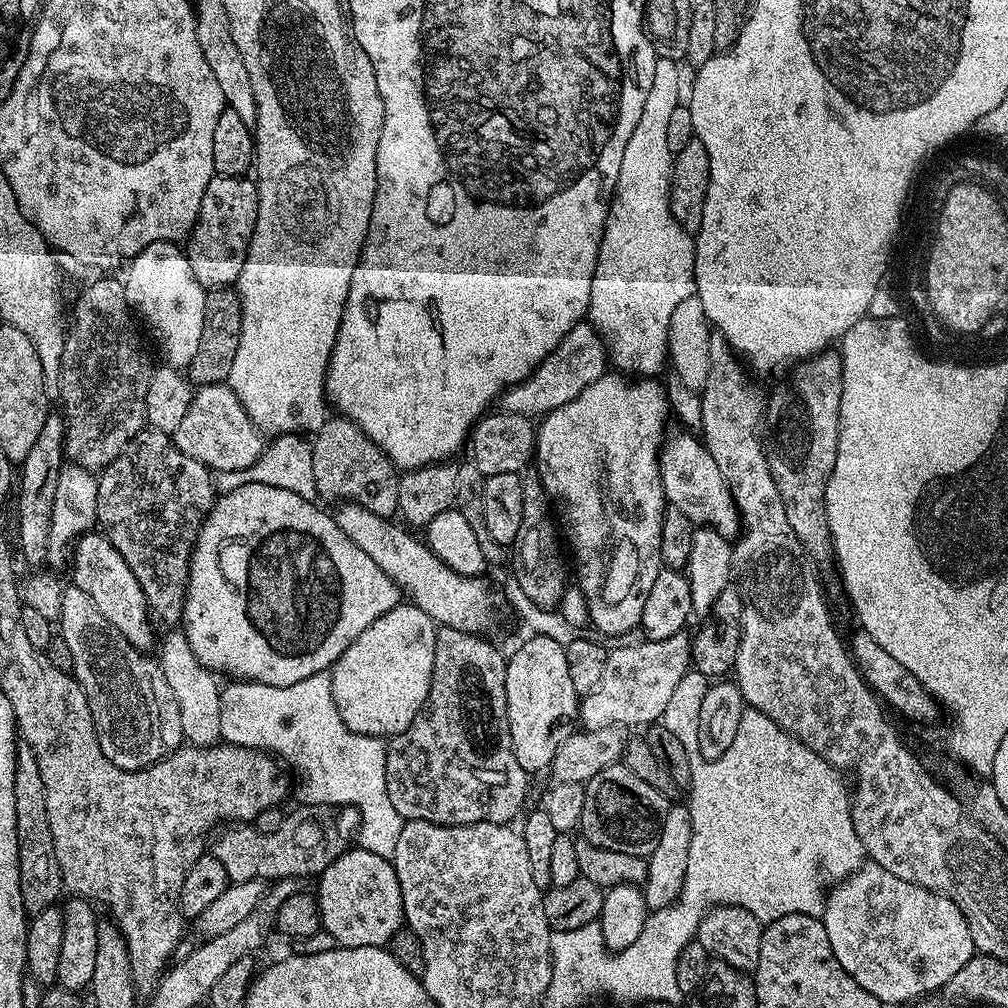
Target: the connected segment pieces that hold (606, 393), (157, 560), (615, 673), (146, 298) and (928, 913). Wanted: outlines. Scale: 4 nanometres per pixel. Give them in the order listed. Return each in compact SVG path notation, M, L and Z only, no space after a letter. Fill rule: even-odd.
M606 374L602 378L598 378L594 382L590 382L590 386L586 386L577 394L577 396L573 396L570 402L566 402L562 406L558 406L553 410L553 412L548 413L547 416L543 417L539 421L538 427L536 428L536 450L534 453L534 472L535 475L539 476L540 481L542 482L542 486L546 490L546 494L548 495L549 501L554 502L555 507L559 509L561 508L564 511L564 524L562 520L562 528L568 531L568 540L572 543L572 552L576 555L576 572L574 568L574 576L578 579L578 586L582 590L582 594L588 600L588 619L590 621L591 627L594 629L597 628L600 632L605 632L608 636L624 636L628 631L633 628L633 630L639 629L640 619L642 618L642 608L646 606L646 594L650 594L650 586L654 586L654 578L658 578L658 574L660 573L660 569L662 567L660 562L660 543L662 542L662 518L664 517L664 510L666 507L666 501L664 499L664 487L662 486L662 478L660 477L660 450L666 439L666 431L664 432L664 427L667 426L668 420L670 421L670 405L668 403L668 398L666 395L666 388L663 383L657 382L652 378L629 378L624 374L615 374L616 376L612 376L612 374Z
M166 432L138 433L99 473L96 523L126 558L126 566L134 570L153 621L165 624L165 629L175 629L181 623L192 547L217 499L213 473L190 454L182 454Z
M687 631L665 640L641 639L639 643L624 644L609 651L606 670L602 670L602 682L598 682L596 689L580 701L578 720L585 729L651 726L663 717L666 702L670 702L674 690L685 683L684 675L690 672L692 663L692 642Z
M163 240L151 243L129 263L126 271L128 274L124 276L123 283L128 305L137 314L143 327L146 330L148 328L158 352L163 358L161 361L169 368L187 369L194 358L202 335L204 302L207 293L206 289L193 277L187 255L173 241Z
M871 862L861 864L857 872L828 893L822 919L826 938L830 938L834 958L838 958L842 970L846 970L862 990L870 990L884 1006L904 1004L907 1000L919 1001L939 992L974 954L968 923L953 900L917 884L902 882L902 878L894 878L890 870L882 870L882 866Z

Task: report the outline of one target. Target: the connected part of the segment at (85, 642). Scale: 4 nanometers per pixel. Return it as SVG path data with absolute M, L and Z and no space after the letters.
M75 586L65 587L58 632L66 646L70 646L70 655L74 658L71 675L86 694L102 754L106 754L114 766L139 772L164 760L185 743L178 698L174 698L174 690L170 690L170 682L166 682L159 663L141 649L130 646L130 642L102 618L90 594Z

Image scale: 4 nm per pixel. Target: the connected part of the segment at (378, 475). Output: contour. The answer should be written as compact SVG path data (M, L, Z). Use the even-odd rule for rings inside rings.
M339 414L333 415L314 433L310 443L313 450L314 486L321 501L352 501L385 518L397 515L401 473L391 458L354 421Z

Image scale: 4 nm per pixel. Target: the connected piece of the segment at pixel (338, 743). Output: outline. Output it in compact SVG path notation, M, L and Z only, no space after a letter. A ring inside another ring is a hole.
M319 672L310 674L310 678L302 678L302 682L294 682L294 686L225 683L220 689L220 740L226 744L254 748L257 752L267 752L283 761L289 769L292 767L300 775L300 796L305 805L357 808L361 819L358 825L359 847L370 850L370 854L390 858L394 854L394 846L398 846L398 834L402 834L402 826L406 821L398 814L398 810L394 810L386 790L388 750L381 737L355 733L342 722L338 707L335 706L334 694L331 693L331 680L328 672Z

